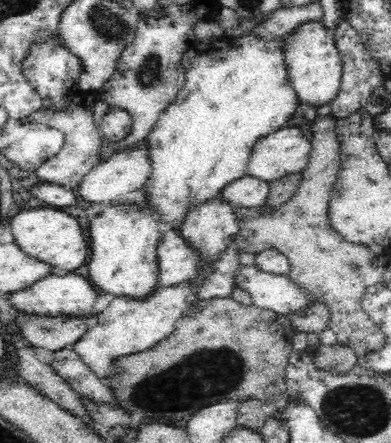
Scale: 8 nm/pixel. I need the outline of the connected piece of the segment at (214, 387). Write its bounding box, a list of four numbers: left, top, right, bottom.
[50,296,296,423]

